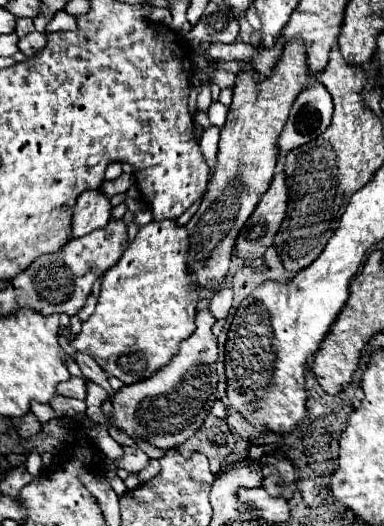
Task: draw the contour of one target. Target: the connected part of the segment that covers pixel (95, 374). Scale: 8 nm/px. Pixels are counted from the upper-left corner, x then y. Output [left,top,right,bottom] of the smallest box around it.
[74,352,114,396]

